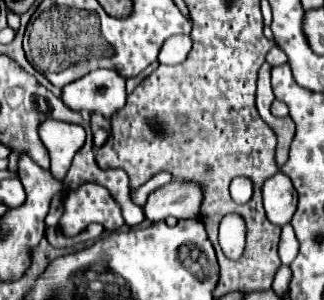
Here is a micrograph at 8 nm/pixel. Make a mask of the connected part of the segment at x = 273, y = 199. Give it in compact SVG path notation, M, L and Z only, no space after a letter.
M276 172L266 180L262 194L268 220L276 226L288 224L292 220L292 214L296 212L296 192L290 178L284 172Z

